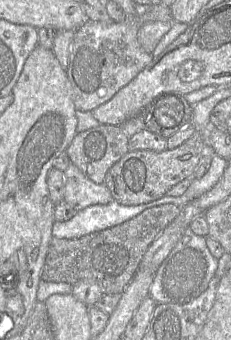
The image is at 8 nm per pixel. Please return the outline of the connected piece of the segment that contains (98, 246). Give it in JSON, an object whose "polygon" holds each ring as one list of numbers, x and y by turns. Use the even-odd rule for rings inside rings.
{"polygon":[[163,204,146,209,120,225,79,238,53,237,41,272,41,280,71,285,82,280,96,281,103,294,121,294,139,269,149,246,179,215,181,209,174,204]]}

